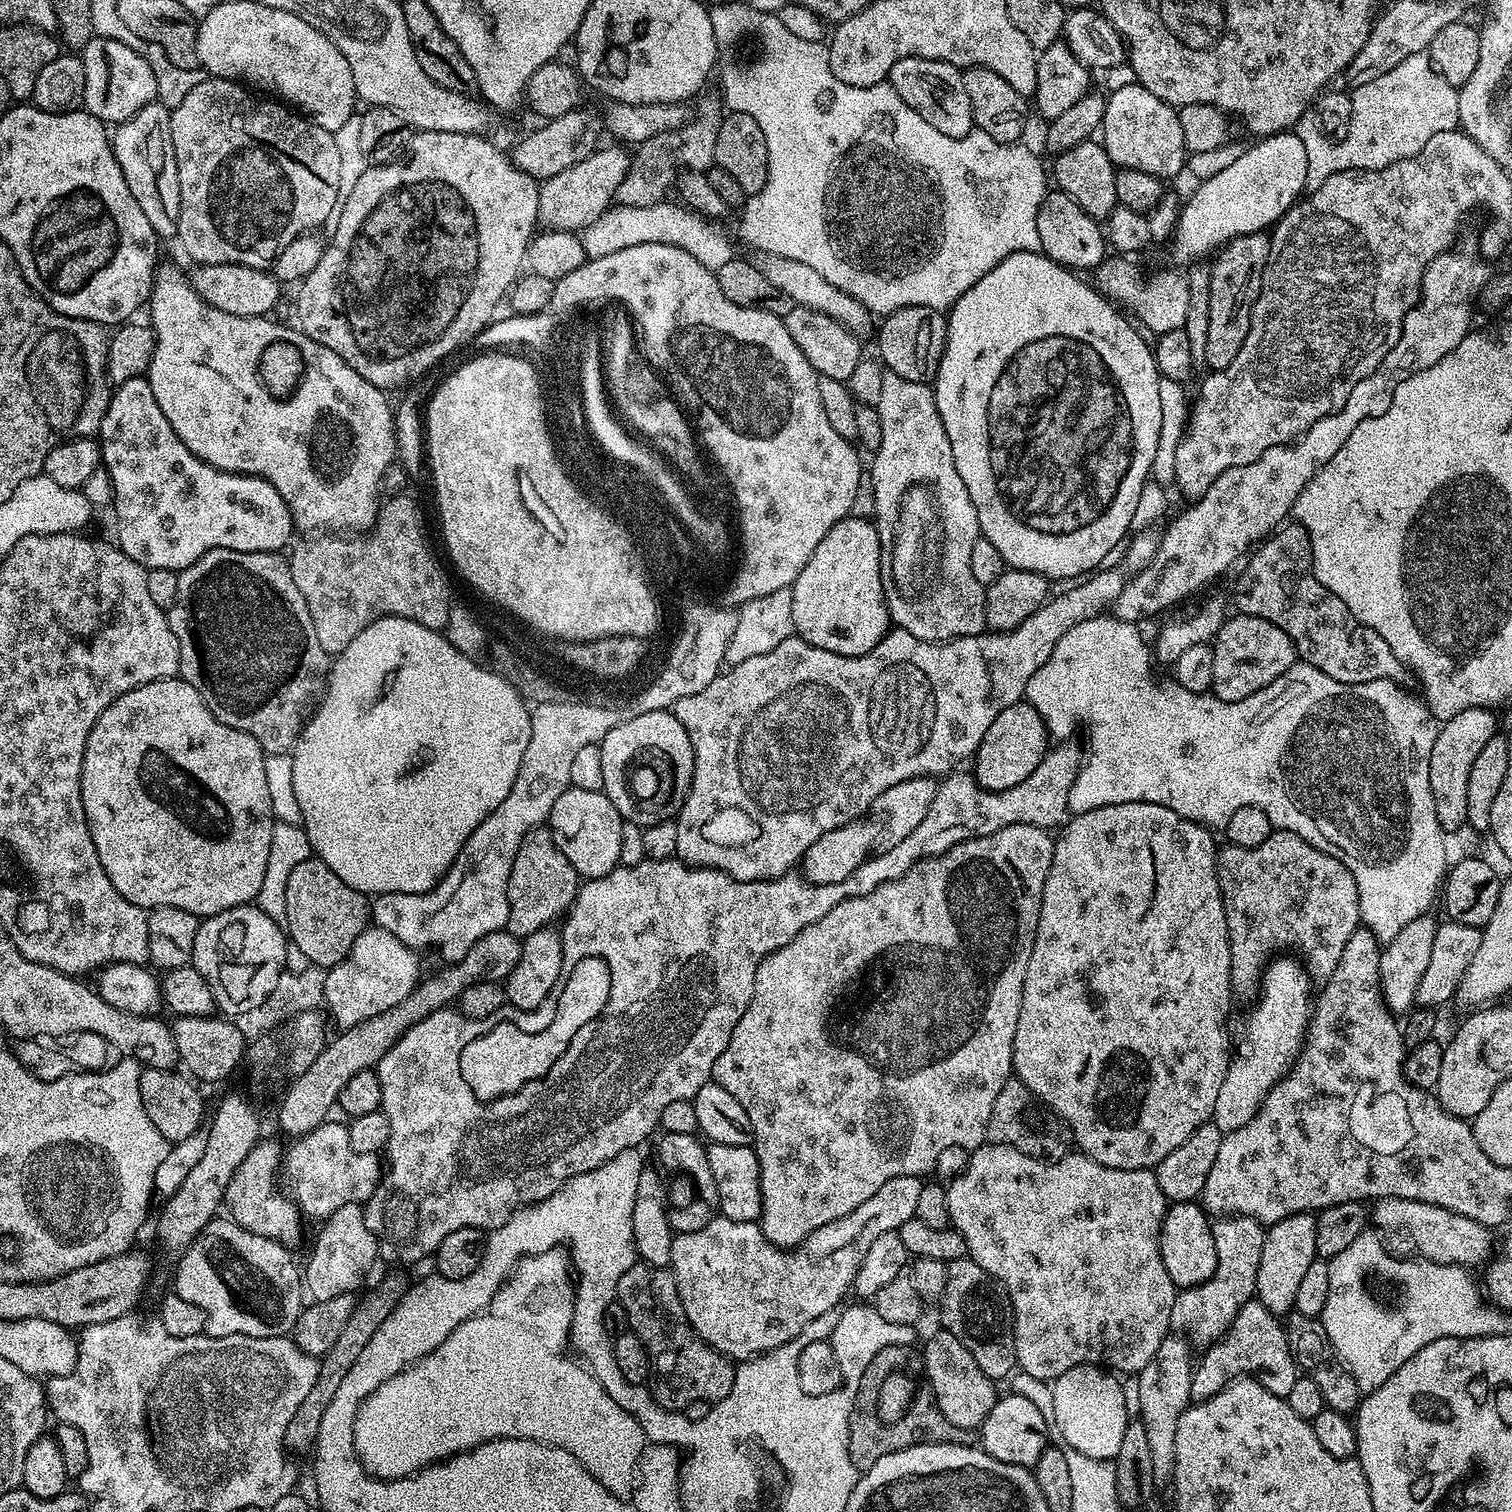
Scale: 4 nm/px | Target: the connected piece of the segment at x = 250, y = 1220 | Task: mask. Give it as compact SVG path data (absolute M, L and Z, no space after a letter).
M261 1139L250 1150L250 1154L246 1154L246 1159L242 1162L242 1166L238 1166L234 1178L230 1178L226 1208L232 1211L229 1212L231 1219L246 1230L277 1240L279 1244L293 1246L292 1244L299 1242L300 1235L304 1232L305 1221L302 1219L300 1209L278 1187L278 1173L281 1168L282 1144L280 1148L276 1140Z

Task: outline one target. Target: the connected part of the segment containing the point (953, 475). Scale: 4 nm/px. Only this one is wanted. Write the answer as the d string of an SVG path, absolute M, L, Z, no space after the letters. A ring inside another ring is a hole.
M885 375L882 382L882 394L875 406L875 410L880 419L882 434L880 435L879 444L874 449L876 457L872 460L872 488L876 491L872 496L872 504L878 511L888 512L892 508L892 496L894 499L901 500L904 503L904 524L898 525L896 533L892 536L892 580L900 587L900 596L889 595L887 597L886 603L891 623L897 628L905 628L910 634L914 634L914 638L919 640L943 642L956 640L959 636L979 636L986 628L984 622L986 588L985 585L978 582L978 578L974 578L974 574L970 574L970 550L973 548L974 542L981 539L982 533L978 522L978 514L974 510L974 502L970 502L970 494L954 466L954 454L950 450L950 438L942 426L942 418L936 409L936 397L933 389L928 384L912 382L901 376Z

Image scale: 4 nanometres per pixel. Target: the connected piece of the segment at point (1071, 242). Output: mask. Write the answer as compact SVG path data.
M1059 190L1049 191L1038 206L1038 242L1043 255L1069 270L1095 270L1106 259L1106 236L1101 225L1074 198Z

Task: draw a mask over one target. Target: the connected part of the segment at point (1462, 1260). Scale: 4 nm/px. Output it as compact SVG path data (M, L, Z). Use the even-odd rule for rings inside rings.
M1383 1195L1375 1201L1376 1205L1371 1205L1370 1220L1373 1225L1377 1224L1380 1228L1389 1228L1390 1231L1408 1232L1412 1239L1412 1244L1417 1248L1419 1255L1426 1260L1433 1260L1439 1264L1458 1264L1469 1270L1475 1269L1475 1264L1479 1266L1487 1265L1494 1255L1494 1244L1492 1248L1493 1233L1485 1228L1483 1224L1474 1222L1462 1214L1454 1214L1442 1206L1434 1206L1426 1202L1418 1202L1410 1198L1394 1198L1393 1196Z

